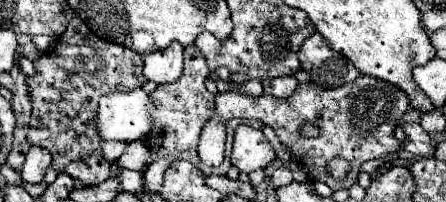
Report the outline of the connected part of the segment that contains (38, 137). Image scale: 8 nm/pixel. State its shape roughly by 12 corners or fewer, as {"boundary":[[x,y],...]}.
{"boundary":[[79,16],[27,78],[27,140],[81,186],[111,176],[95,110],[143,60]]}

